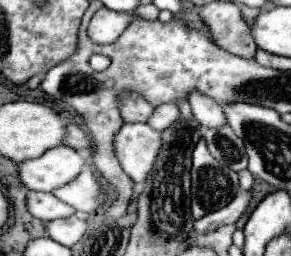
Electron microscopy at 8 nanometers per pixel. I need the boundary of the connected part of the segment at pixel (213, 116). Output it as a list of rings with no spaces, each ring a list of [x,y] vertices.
[[[192,91],[188,97],[188,103],[192,105],[192,113],[200,125],[206,127],[222,127],[226,125],[224,111],[214,99],[206,99],[206,95],[198,95],[198,91]]]

